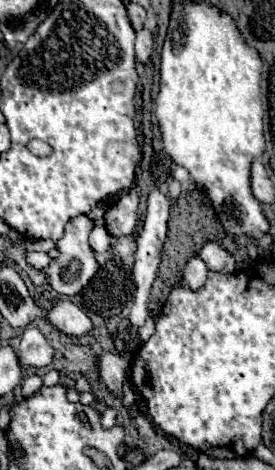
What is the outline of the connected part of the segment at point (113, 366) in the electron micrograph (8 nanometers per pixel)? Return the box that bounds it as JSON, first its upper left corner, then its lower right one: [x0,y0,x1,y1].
[99,353,129,395]

